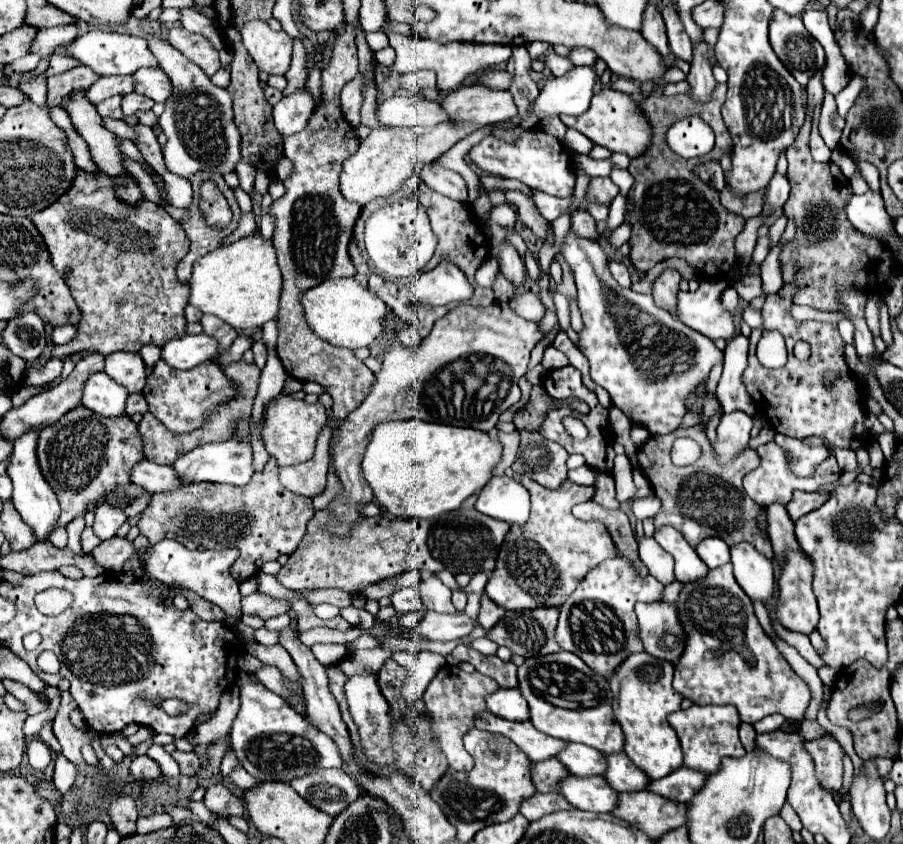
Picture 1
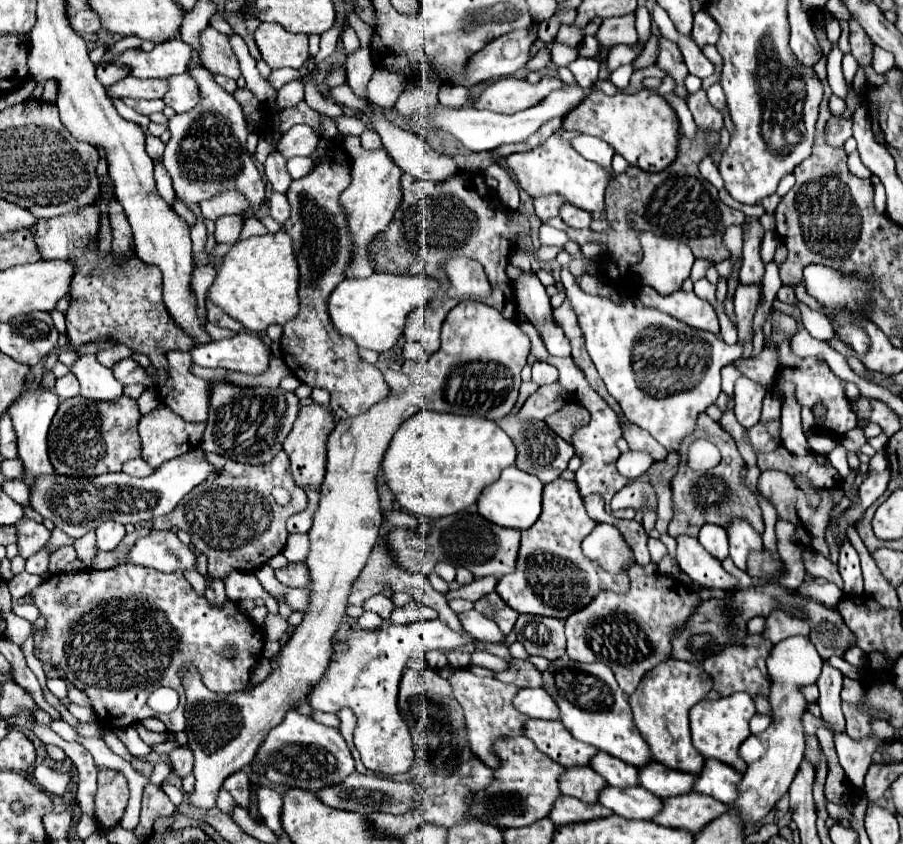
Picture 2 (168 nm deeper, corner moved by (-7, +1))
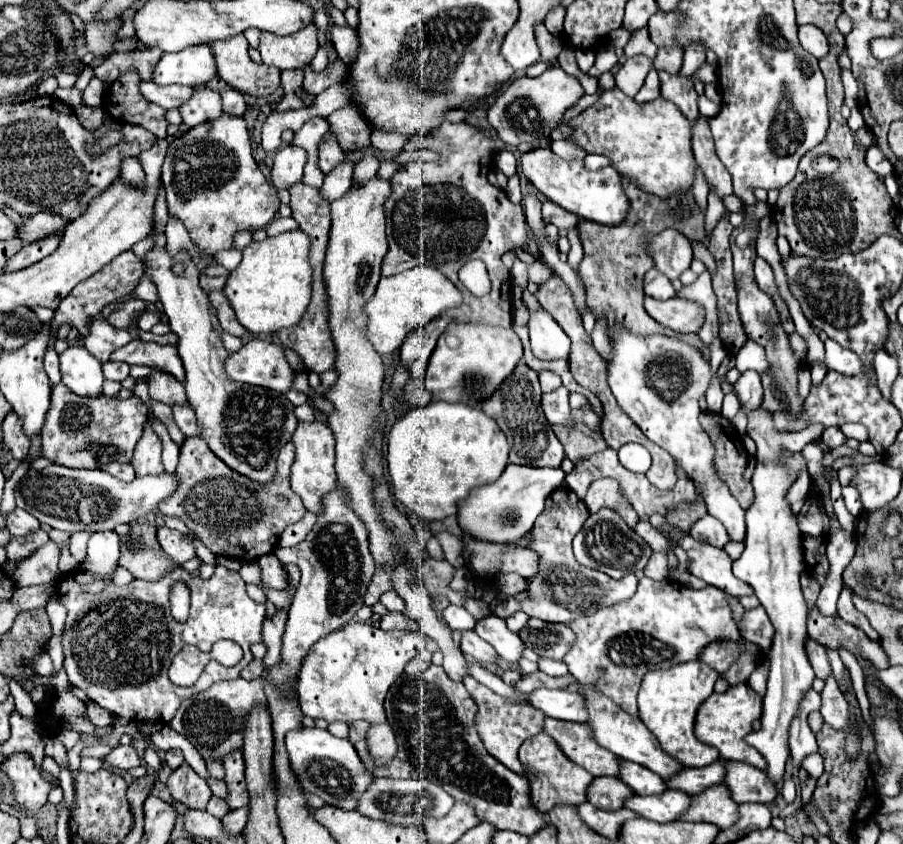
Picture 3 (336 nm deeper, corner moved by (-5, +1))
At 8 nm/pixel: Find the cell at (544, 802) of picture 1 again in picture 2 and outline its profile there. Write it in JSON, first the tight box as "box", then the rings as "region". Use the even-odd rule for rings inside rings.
{"box":[551,795,611,825],"region":[[[561,795],[551,811],[551,819],[555,825],[573,825],[575,821],[589,821],[595,817],[609,817],[611,811],[603,805],[591,805],[591,803],[583,803],[575,797],[567,797]]]}

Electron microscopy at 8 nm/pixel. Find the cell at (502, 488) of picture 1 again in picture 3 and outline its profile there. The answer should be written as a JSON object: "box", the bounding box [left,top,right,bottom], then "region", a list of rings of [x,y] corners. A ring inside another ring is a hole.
{"box":[457,465,565,543],"region":[[[507,465],[503,475],[489,485],[481,485],[471,489],[469,497],[461,501],[457,517],[459,525],[465,533],[485,541],[497,543],[513,543],[523,537],[535,523],[535,519],[543,513],[543,503],[557,487],[565,481],[563,469],[537,469],[523,465]]]}

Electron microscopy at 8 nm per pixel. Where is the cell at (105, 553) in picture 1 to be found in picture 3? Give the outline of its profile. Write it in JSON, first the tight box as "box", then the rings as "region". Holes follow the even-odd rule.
{"box":[157,527,195,565],"region":[[[157,527],[157,541],[167,557],[177,565],[183,565],[185,561],[195,557],[195,547],[191,539],[179,531],[171,531],[169,527]]]}

